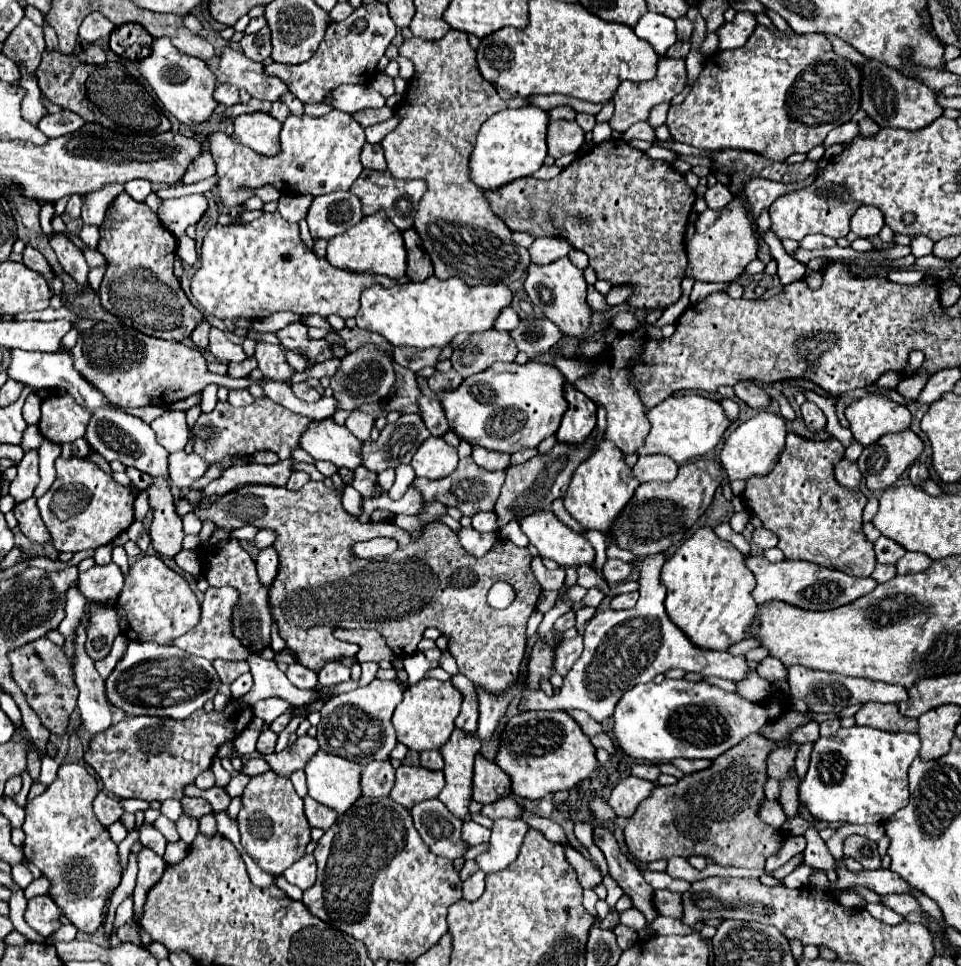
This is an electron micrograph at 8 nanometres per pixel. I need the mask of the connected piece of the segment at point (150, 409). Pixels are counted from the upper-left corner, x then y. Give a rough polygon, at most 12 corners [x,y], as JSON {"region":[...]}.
{"region":[[147,405],[142,408],[126,408],[116,406],[129,411],[137,417],[147,419],[151,423],[162,415],[167,407],[163,405]]}

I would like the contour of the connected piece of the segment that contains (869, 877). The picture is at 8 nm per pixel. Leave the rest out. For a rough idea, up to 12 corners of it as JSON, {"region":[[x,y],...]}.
{"region":[[837,863],[837,887],[865,885],[879,895],[917,893],[891,869],[851,873]]}

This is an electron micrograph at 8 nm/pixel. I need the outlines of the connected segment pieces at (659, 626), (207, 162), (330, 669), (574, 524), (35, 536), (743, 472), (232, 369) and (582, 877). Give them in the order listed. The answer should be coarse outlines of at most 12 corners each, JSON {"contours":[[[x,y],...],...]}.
{"contours":[[[667,555],[635,557],[641,597],[597,611],[561,691],[518,709],[609,717],[669,669],[739,681],[745,657],[709,651],[667,617]],[[209,151],[197,157],[183,185],[215,175],[215,161]],[[327,663],[319,673],[319,685],[349,679],[341,663]],[[562,498],[551,504],[551,510],[562,523],[581,534],[586,530],[571,518]],[[25,499],[13,509],[21,531],[37,543],[49,533],[37,509],[37,499]],[[759,411],[725,441],[729,479],[769,473],[787,423]],[[253,357],[243,363],[231,363],[229,377],[247,377],[257,361]],[[561,843],[583,889],[601,883],[601,871],[571,843]]]}

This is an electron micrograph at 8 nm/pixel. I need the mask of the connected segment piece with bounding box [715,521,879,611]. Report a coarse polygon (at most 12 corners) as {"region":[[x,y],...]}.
{"region":[[727,521],[733,543],[757,579],[753,599],[801,609],[847,605],[879,583],[809,561],[769,563]]}

